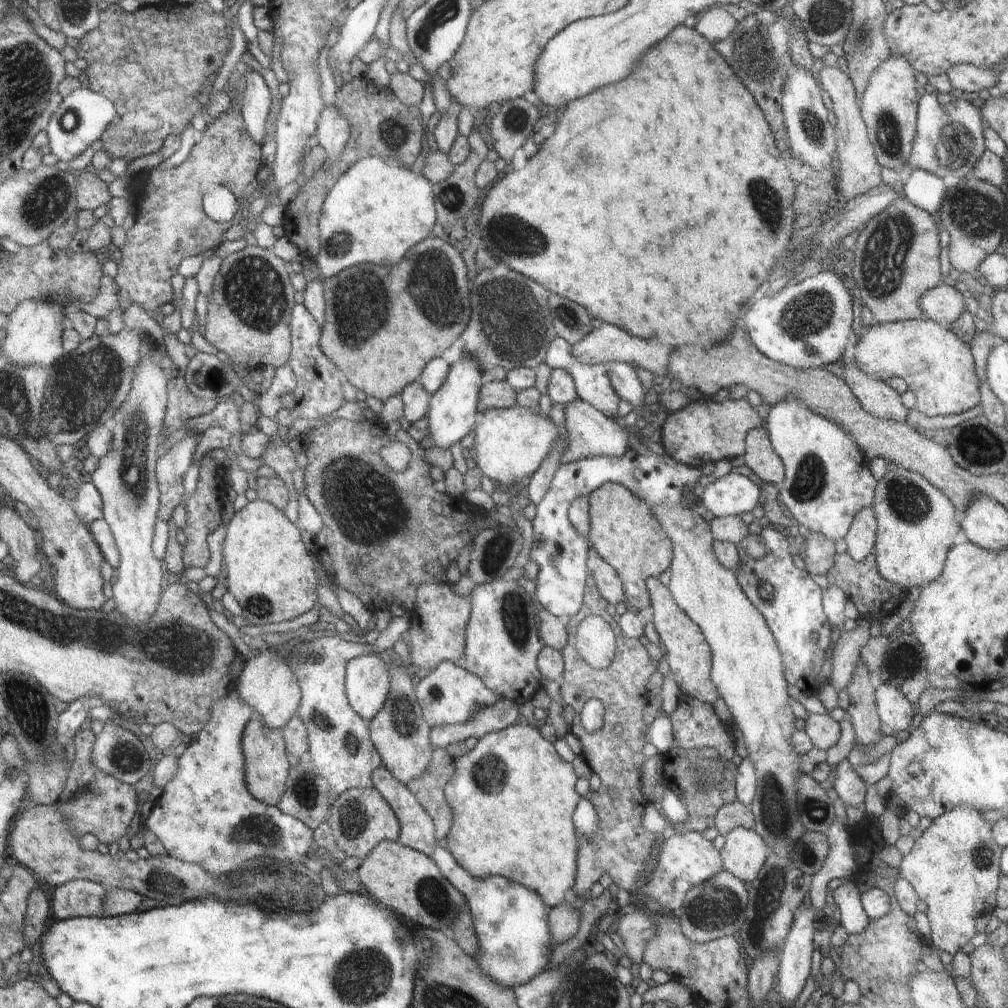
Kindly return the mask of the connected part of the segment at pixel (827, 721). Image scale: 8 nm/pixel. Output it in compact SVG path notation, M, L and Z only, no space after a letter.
M809 713L805 732L813 748L827 751L835 747L842 738L843 728L830 714Z

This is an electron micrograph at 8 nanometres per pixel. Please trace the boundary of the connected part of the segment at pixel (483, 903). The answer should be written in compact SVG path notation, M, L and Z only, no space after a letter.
M442 844L432 852L431 858L451 884L467 897L468 911L480 944L478 962L490 980L496 980L496 984L504 988L514 988L531 983L545 971L548 962L553 958L551 950L554 940L547 918L550 908L544 904L538 893L500 876L480 879L468 876L468 872L458 865Z

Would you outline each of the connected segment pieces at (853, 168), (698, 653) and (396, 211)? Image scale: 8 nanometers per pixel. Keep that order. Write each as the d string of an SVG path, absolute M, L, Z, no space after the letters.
M840 60L821 63L817 69L817 79L829 96L830 107L836 115L836 133L838 134L837 161L835 173L840 178L838 189L842 191L846 204L860 194L866 194L872 188L880 186L880 167L878 158L874 158L874 146L867 136L866 122L863 121L862 106L852 80L847 76Z
M658 578L647 580L647 590L651 596L651 607L654 613L654 627L660 637L660 647L666 654L670 674L682 694L696 698L710 705L719 698L715 682L711 680L711 646L708 645L702 630L682 609L676 605L671 590L661 584Z
M366 156L360 163L348 168L331 192L328 192L323 204L323 213L319 219L319 254L314 261L318 264L321 280L332 278L338 272L354 264L371 263L386 267L401 263L406 258L410 246L424 241L424 236L434 228L434 192L430 182L400 166L388 166L386 159L378 156Z

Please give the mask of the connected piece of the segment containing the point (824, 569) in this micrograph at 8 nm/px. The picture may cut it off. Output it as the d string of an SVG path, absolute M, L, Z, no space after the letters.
M811 532L801 546L804 552L804 563L806 564L806 571L812 574L825 575L835 564L835 542L824 538L822 534Z

